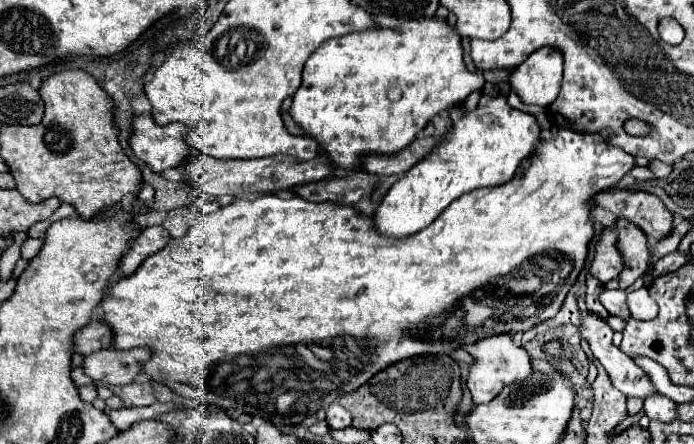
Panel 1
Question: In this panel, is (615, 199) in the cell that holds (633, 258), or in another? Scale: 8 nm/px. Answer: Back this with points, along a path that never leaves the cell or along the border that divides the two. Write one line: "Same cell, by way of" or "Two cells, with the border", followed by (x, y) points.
Two cells, with the border (617, 219), (626, 219), (630, 222), (634, 222), (634, 224), (637, 224), (644, 231), (644, 234), (646, 234), (647, 239), (649, 239), (650, 246)

